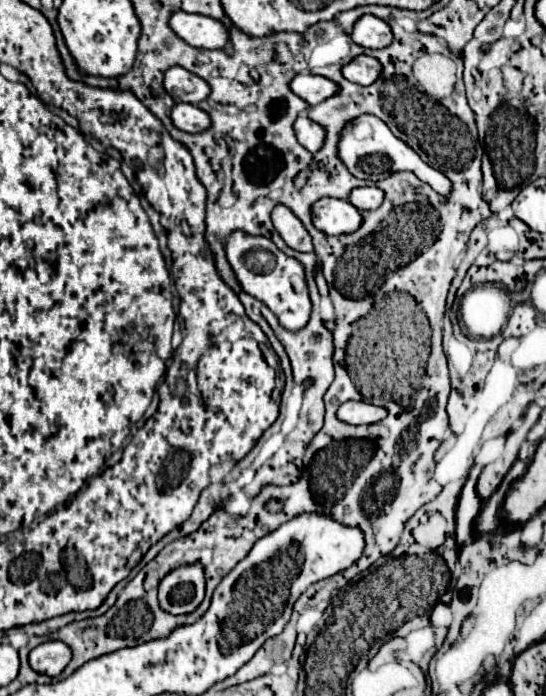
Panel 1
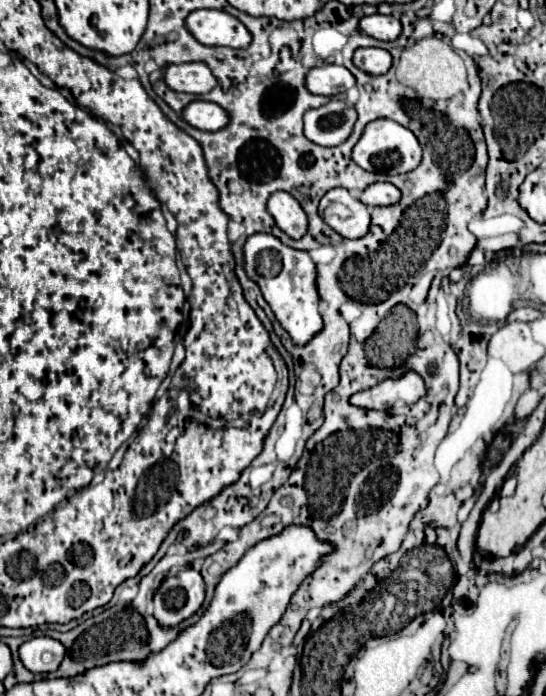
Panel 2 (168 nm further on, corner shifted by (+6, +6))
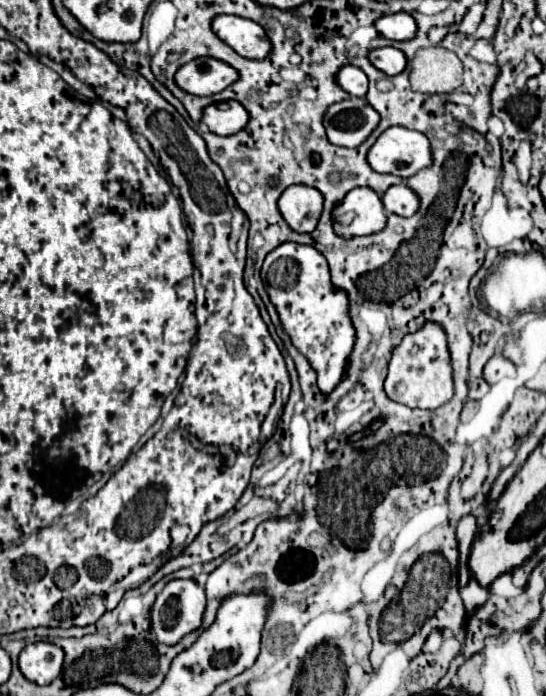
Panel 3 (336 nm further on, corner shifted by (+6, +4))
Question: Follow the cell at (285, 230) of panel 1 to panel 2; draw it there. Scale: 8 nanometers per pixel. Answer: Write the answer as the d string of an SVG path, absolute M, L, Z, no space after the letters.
M276 191L268 199L268 211L276 219L276 225L292 239L300 239L308 231L308 219L302 205L286 191Z

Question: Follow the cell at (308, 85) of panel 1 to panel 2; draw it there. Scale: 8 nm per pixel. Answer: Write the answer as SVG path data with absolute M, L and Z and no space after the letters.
M318 65L308 73L308 91L316 95L336 95L356 85L356 77L344 65Z

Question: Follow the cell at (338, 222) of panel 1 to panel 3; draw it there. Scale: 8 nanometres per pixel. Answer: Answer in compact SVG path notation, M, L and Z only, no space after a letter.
M358 187L348 191L348 195L332 209L332 221L336 223L336 235L352 239L384 229L386 211L372 189Z

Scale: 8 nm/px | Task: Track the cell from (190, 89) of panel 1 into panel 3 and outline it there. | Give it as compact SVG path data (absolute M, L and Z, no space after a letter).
M200 57L192 59L190 63L182 65L176 71L176 85L190 93L190 95L214 95L232 85L238 79L238 73L212 57Z

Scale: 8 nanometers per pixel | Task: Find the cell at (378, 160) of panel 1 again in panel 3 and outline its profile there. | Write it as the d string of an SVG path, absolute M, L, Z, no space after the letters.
M388 127L370 147L366 159L372 171L398 177L412 177L432 163L426 135L406 127Z

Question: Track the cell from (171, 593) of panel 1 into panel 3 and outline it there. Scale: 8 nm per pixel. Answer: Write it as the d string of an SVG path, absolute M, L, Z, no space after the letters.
M172 579L172 581L168 581L152 605L152 629L158 637L158 641L164 645L174 645L186 633L198 629L202 623L204 607L206 607L204 587L200 587L194 579Z

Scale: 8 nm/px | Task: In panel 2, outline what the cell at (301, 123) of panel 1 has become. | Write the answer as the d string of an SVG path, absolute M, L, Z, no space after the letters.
M330 101L304 115L304 133L310 141L326 147L344 143L352 135L358 113L346 101Z

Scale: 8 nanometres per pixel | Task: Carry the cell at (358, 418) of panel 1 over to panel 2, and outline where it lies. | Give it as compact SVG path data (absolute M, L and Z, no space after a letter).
M408 369L400 377L388 377L366 391L352 395L350 401L352 405L384 411L384 409L390 409L396 401L404 401L412 405L418 399L422 399L426 393L428 393L428 387L420 377L420 373Z

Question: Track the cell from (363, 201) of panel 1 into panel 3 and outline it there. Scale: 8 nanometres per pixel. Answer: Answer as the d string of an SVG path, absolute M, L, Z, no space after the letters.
M400 183L400 185L388 187L388 191L384 191L382 205L388 213L410 217L418 209L418 195L412 189L408 189L404 183Z

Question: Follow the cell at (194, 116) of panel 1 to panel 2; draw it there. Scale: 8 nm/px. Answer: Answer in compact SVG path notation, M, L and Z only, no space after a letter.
M192 101L184 109L184 119L202 131L220 131L230 121L228 113L218 103L210 101Z

